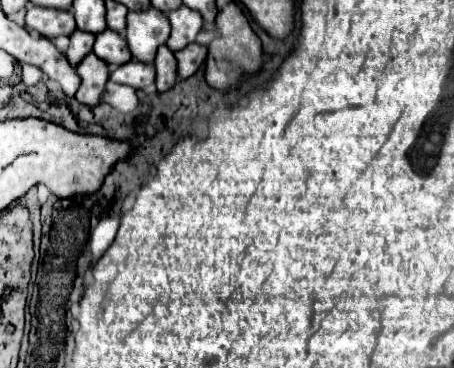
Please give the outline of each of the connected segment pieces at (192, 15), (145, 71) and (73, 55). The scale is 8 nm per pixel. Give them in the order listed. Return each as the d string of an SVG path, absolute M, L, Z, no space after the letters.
M186 5L170 11L166 17L172 27L172 33L166 41L166 45L172 51L178 51L180 47L186 47L188 43L192 43L194 37L198 35L198 31L202 29L202 17L194 9L188 9Z
M128 61L128 63L120 65L114 73L110 73L110 79L114 83L142 89L142 87L148 87L154 83L154 65L146 65L140 61Z
M76 29L70 35L70 47L66 51L66 57L68 57L70 65L76 67L84 59L84 55L88 55L92 51L92 45L94 45L94 35Z

